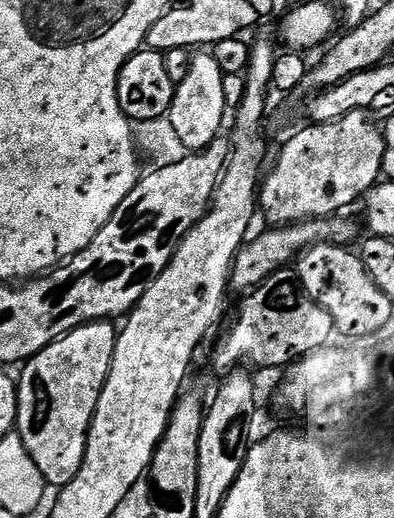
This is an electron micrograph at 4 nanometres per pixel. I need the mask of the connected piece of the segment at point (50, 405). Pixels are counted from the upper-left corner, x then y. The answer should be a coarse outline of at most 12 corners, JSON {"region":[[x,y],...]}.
{"region":[[118,331],[26,360],[16,433],[51,488],[80,473]]}

